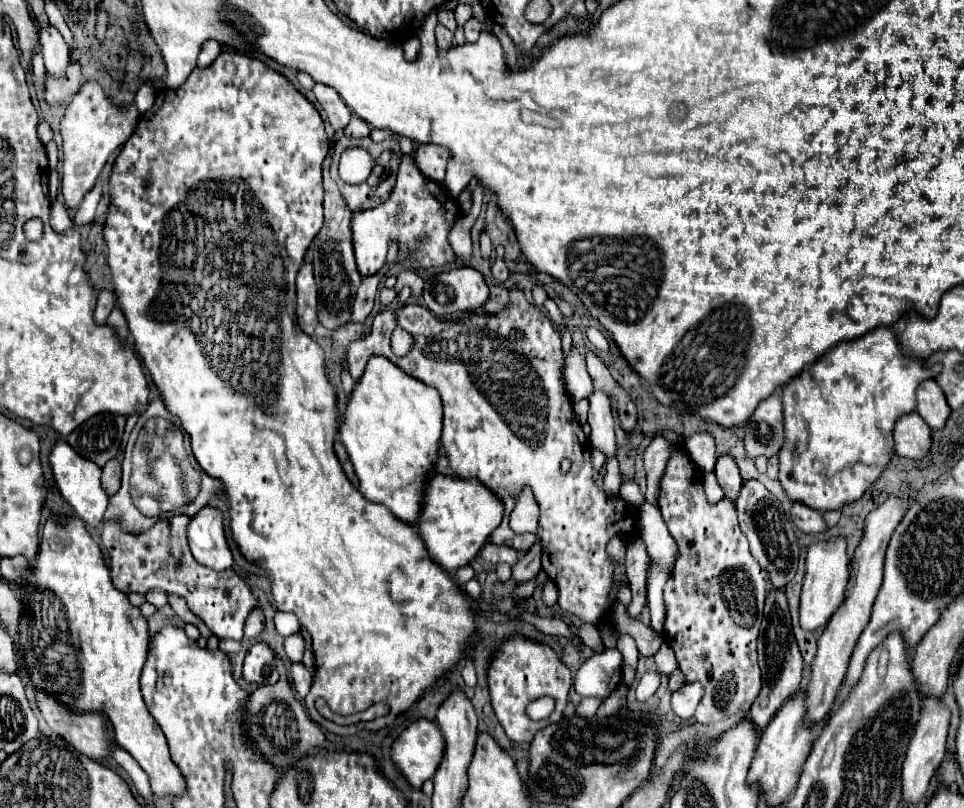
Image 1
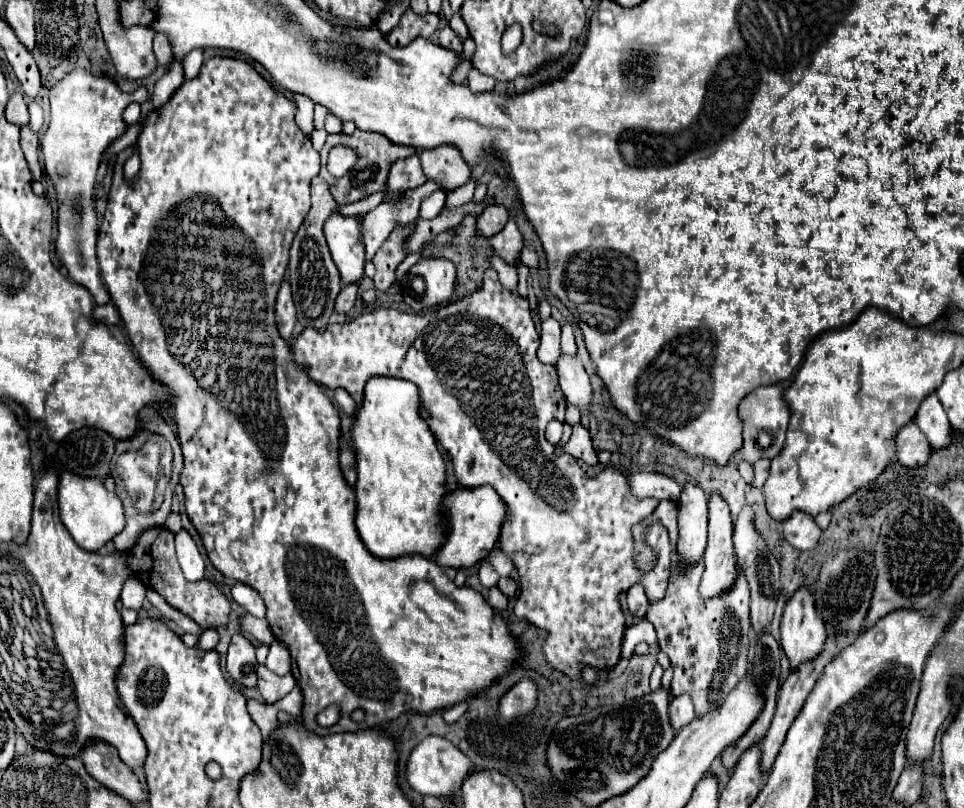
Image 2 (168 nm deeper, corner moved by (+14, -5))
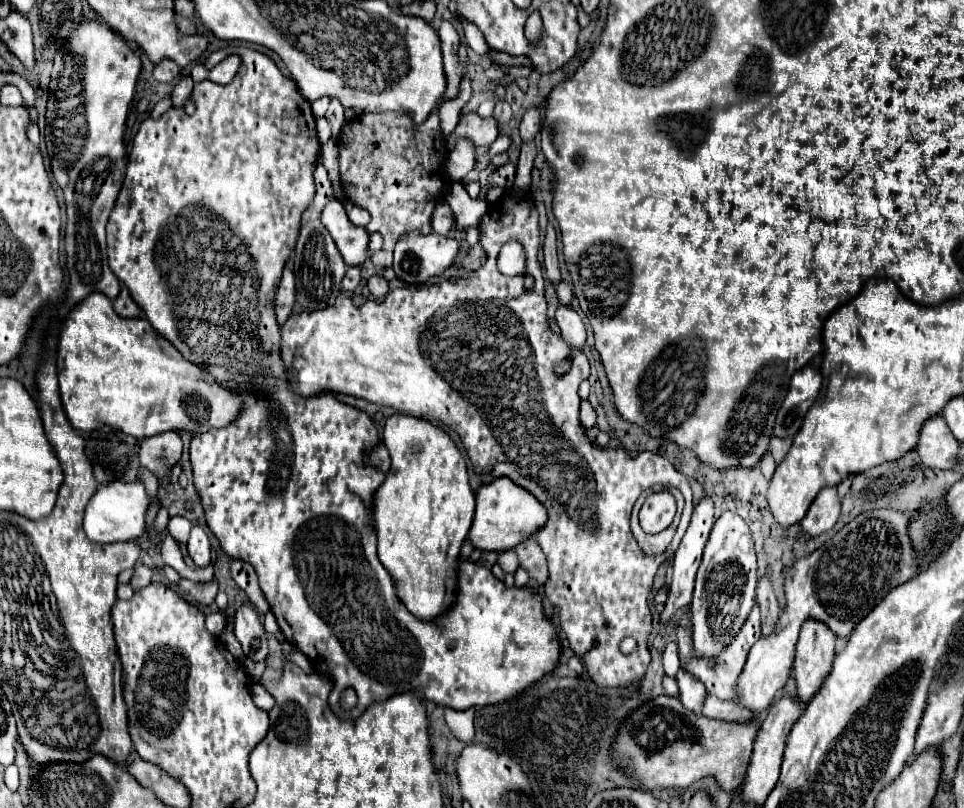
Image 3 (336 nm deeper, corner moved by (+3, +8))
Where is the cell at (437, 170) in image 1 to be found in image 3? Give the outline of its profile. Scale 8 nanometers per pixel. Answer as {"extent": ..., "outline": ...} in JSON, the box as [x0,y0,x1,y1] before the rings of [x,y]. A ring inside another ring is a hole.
{"extent":[446,111,498,149],"outline":[[[476,111],[464,113],[458,127],[454,129],[452,135],[446,137],[448,149],[452,149],[454,141],[460,137],[470,137],[476,147],[482,145],[492,145],[492,141],[498,137],[498,123],[494,117],[480,117]]]}

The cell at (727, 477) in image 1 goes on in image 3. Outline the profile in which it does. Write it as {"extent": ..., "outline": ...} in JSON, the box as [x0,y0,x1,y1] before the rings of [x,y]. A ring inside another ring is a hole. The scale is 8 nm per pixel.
{"extent":[692,511,756,659],"outline":[[[726,511],[712,529],[708,543],[704,547],[702,563],[696,575],[696,587],[692,597],[692,643],[696,645],[696,655],[714,659],[732,641],[732,635],[740,631],[748,611],[756,601],[756,551],[748,525],[736,513]]]}

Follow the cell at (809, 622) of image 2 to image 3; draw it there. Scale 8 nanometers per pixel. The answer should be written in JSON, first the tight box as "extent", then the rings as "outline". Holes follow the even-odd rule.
{"extent":[794,619,836,703],"outline":[[[808,619],[802,625],[798,647],[796,647],[796,661],[794,661],[794,677],[798,683],[798,701],[808,703],[816,689],[824,683],[824,679],[832,671],[832,661],[836,655],[836,637],[834,633],[814,619]]]}

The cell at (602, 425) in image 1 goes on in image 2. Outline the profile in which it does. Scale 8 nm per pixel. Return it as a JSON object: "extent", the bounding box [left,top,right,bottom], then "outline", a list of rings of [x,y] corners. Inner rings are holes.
{"extent":[557,354,593,414],"outline":[[[561,354],[557,362],[557,376],[559,376],[559,386],[567,398],[567,404],[577,406],[581,412],[589,414],[593,388],[591,388],[589,374],[585,372],[581,360]]]}

